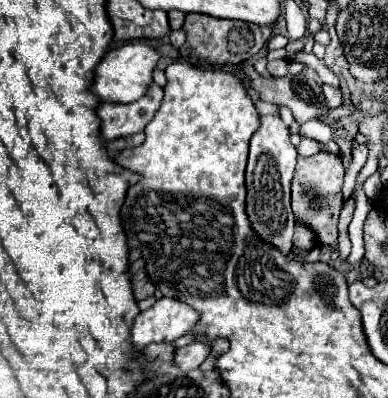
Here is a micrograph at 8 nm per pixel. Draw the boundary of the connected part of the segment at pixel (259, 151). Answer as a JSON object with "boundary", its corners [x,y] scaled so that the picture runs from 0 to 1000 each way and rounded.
{"boundary":[[[675,291],[670,322],[644,352],[644,392],[634,422],[634,538],[665,598],[696,608],[722,633],[753,628],[758,538],[747,523],[747,457],[763,417],[763,372],[747,357],[747,332],[722,291]]]}

